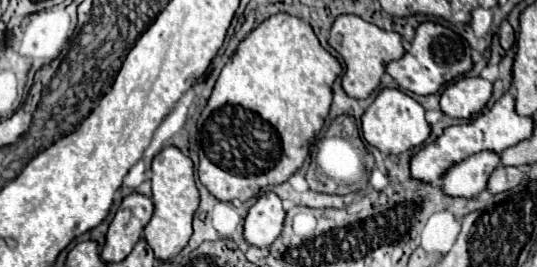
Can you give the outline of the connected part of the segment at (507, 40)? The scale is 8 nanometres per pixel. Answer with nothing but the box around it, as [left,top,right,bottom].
[498,21,516,51]

